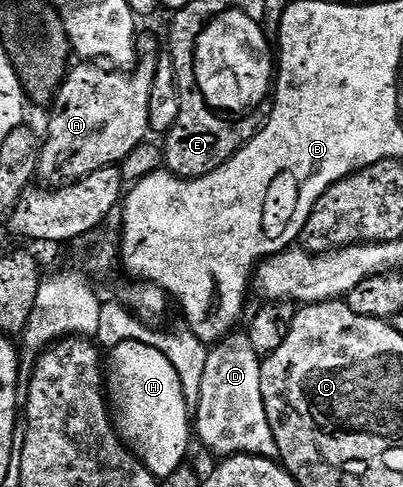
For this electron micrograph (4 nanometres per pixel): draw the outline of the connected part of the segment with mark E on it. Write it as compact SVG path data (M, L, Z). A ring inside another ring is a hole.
M194 67L187 72L175 72L175 79L179 91L180 112L177 114L176 121L173 122L172 128L165 134L164 140L167 141L162 141L161 144L165 168L166 171L180 178L204 176L220 168L227 160L232 160L235 153L238 152L241 147L239 132L227 121L230 119L224 118L216 109L208 106L206 98L200 94L198 88L195 86Z

